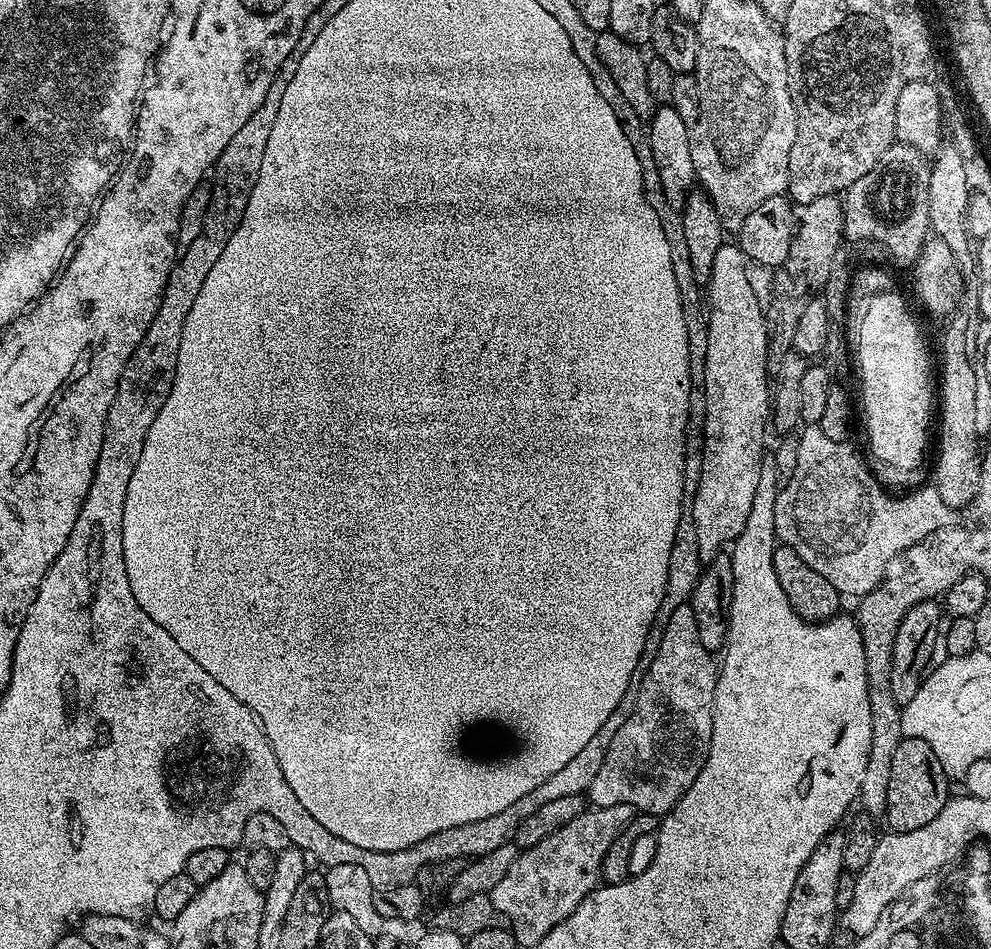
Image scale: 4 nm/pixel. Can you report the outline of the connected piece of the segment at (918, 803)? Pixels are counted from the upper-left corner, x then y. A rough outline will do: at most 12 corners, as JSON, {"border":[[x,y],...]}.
{"border":[[905,736],[890,765],[887,827],[926,826],[950,799],[930,745]]}

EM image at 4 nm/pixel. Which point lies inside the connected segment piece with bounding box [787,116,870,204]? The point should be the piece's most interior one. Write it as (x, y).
(817, 169)

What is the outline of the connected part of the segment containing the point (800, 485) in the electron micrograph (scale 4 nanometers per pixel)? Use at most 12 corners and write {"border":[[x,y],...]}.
{"border":[[818,426],[774,502],[777,541],[844,598],[949,527]]}

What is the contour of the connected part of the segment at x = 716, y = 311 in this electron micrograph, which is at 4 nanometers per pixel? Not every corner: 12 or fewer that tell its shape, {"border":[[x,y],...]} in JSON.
{"border":[[716,258],[701,561],[739,541],[770,424],[765,311]]}

